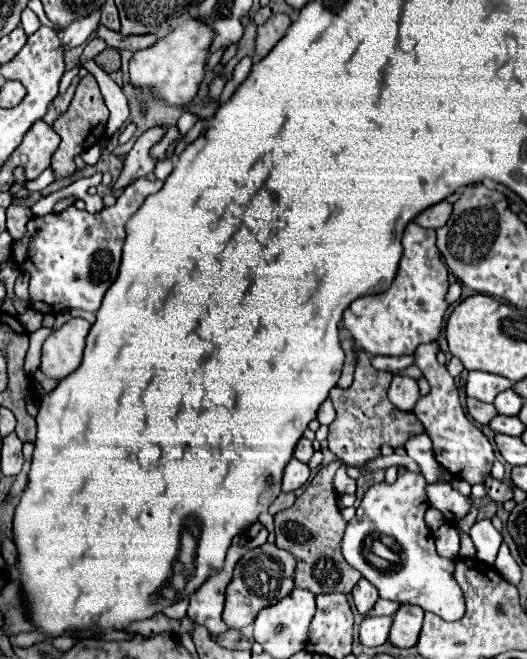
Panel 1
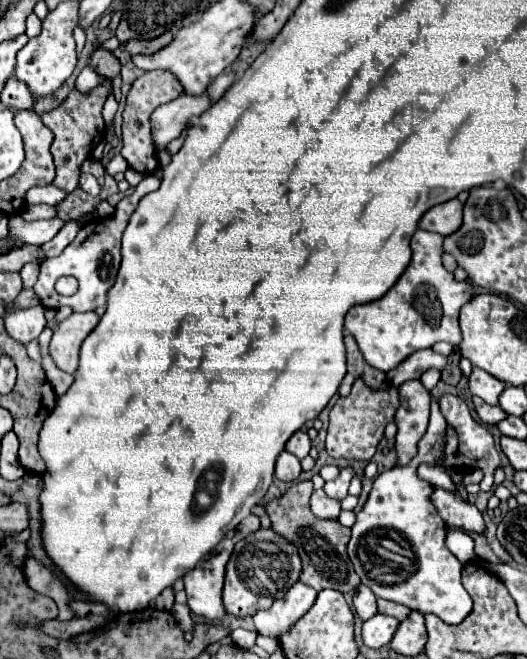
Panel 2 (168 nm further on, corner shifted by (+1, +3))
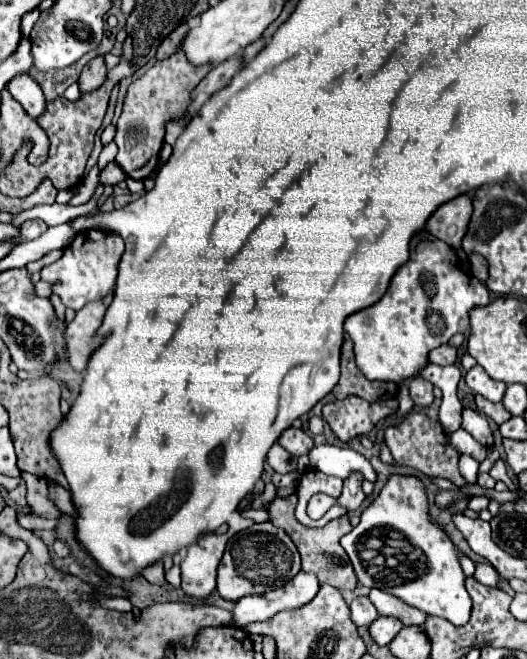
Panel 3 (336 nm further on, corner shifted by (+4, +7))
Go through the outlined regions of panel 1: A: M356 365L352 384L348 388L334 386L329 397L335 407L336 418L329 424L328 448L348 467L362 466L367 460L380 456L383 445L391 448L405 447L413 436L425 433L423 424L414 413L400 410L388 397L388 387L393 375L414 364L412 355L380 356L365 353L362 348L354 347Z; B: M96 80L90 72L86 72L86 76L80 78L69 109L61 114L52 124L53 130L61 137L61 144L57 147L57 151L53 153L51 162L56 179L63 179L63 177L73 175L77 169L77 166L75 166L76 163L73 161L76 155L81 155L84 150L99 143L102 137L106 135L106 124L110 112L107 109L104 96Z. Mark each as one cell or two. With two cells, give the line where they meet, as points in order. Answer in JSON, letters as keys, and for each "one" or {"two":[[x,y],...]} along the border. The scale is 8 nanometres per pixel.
{"A":{"two":[[371,356],[369,358],[370,363],[375,368],[388,370],[393,374]]},"B":"one"}

